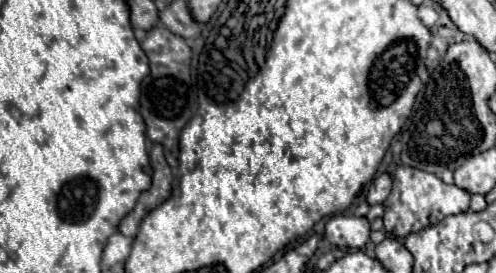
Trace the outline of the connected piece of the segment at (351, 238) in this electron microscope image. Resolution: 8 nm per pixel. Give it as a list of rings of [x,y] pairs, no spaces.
[[[335,215],[325,225],[325,239],[341,249],[361,249],[371,235],[367,217]]]

